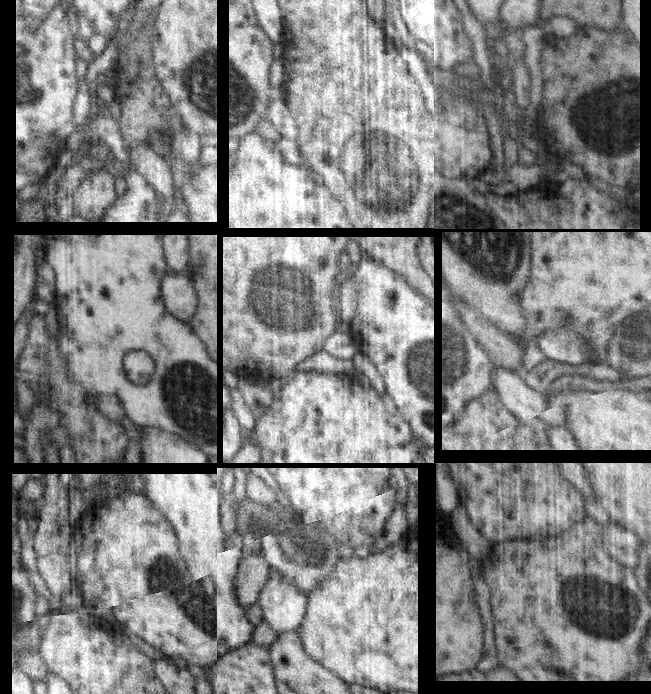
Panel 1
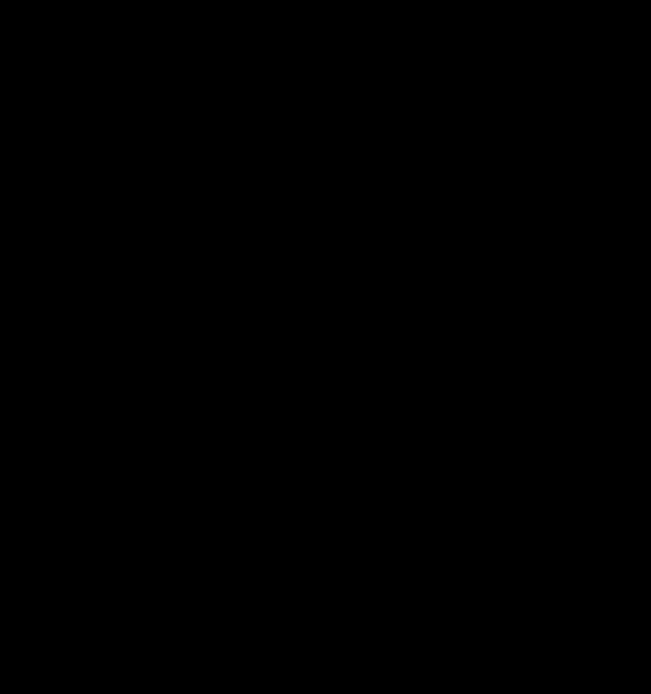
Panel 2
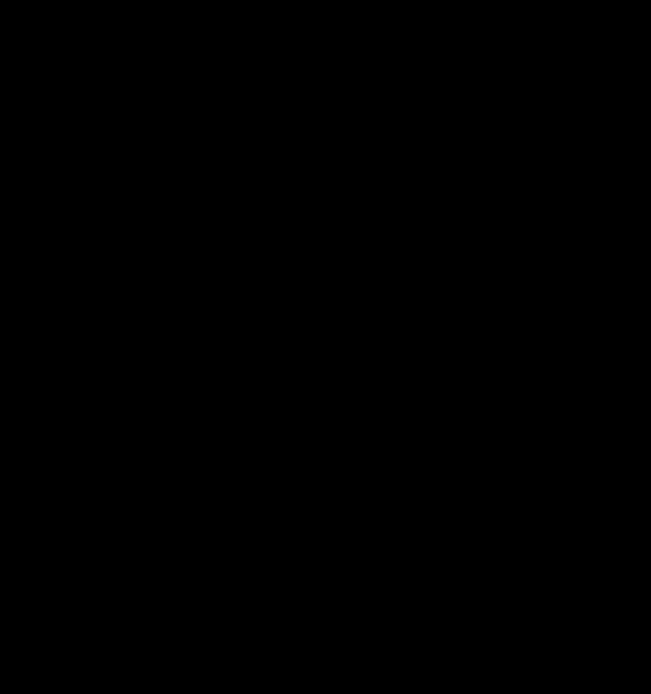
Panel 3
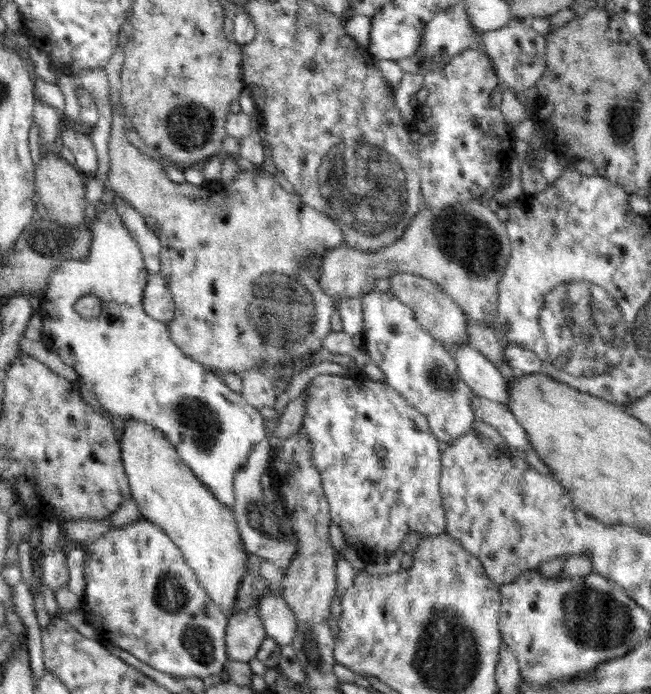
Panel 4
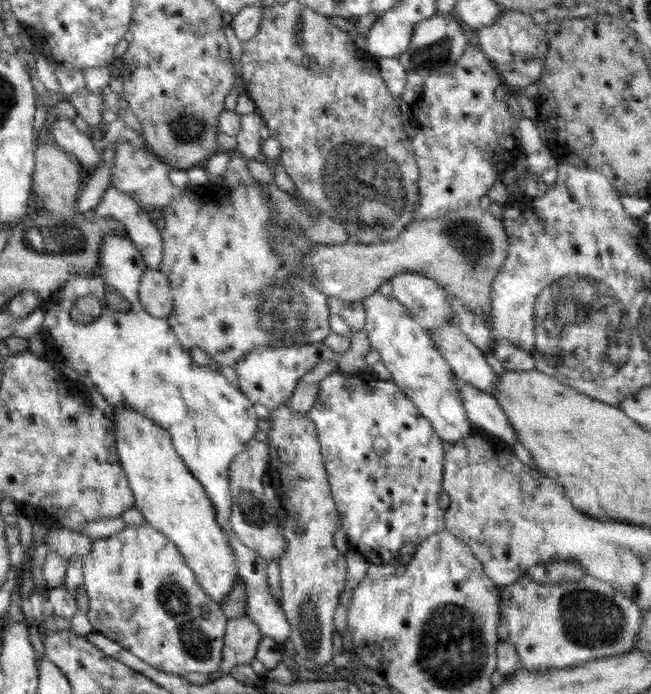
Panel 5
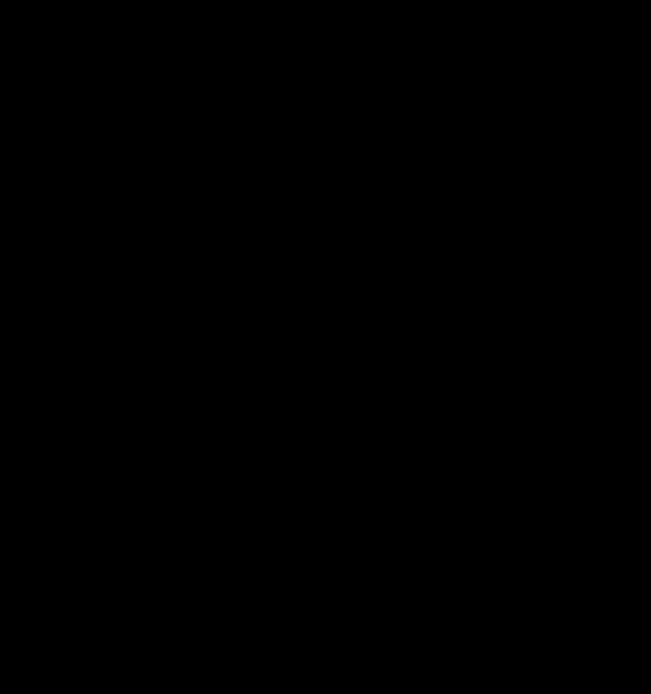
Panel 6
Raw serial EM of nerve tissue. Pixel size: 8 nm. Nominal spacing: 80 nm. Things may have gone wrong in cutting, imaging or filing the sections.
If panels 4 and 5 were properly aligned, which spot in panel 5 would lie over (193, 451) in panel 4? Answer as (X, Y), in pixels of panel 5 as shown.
(193, 451)

